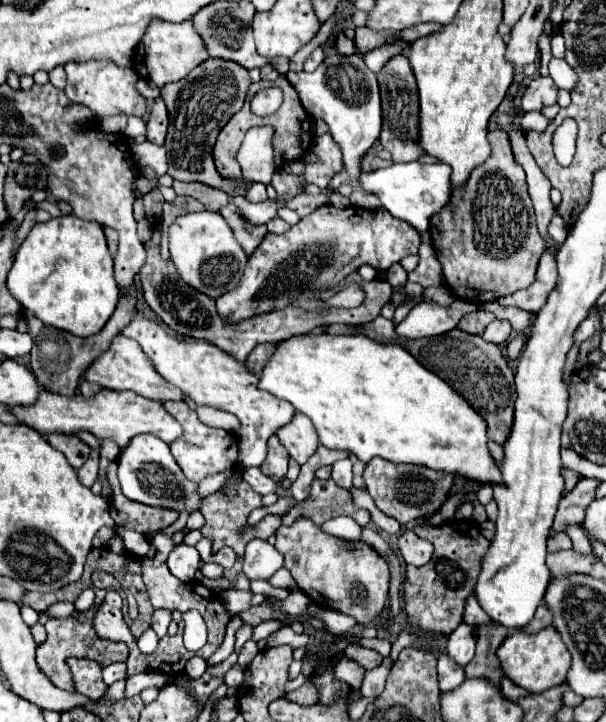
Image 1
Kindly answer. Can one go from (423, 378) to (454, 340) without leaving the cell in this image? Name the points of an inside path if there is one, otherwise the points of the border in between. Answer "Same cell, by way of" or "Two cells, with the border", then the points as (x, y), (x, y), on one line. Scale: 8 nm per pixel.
Two cells, with the border (399, 342), (419, 363), (422, 363), (429, 371), (437, 374), (455, 391), (458, 391), (458, 394), (461, 394), (462, 398), (465, 398), (471, 407)

